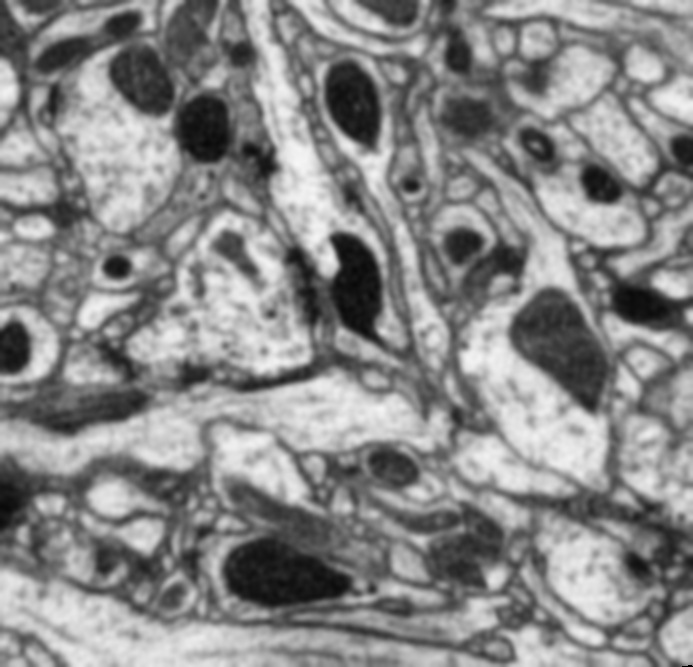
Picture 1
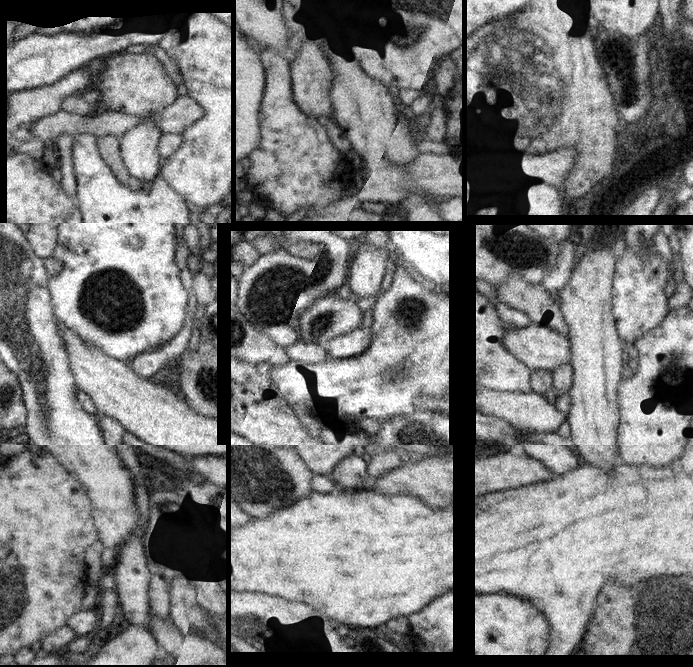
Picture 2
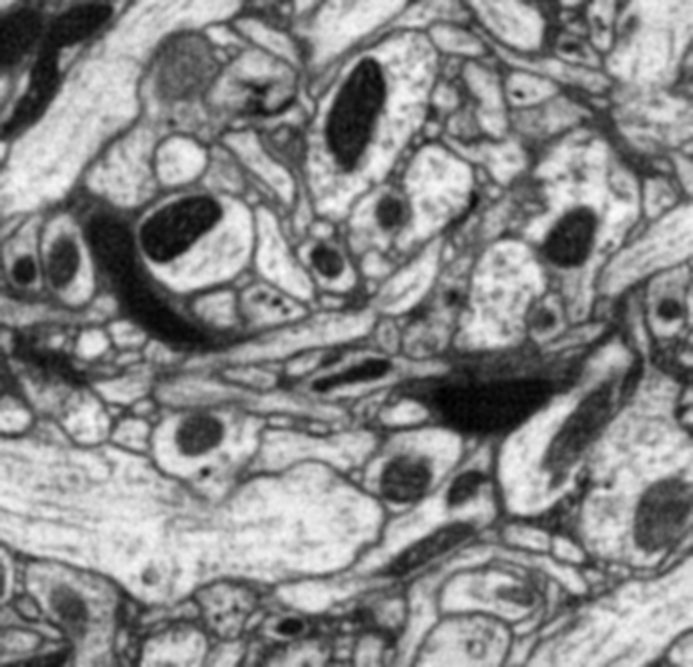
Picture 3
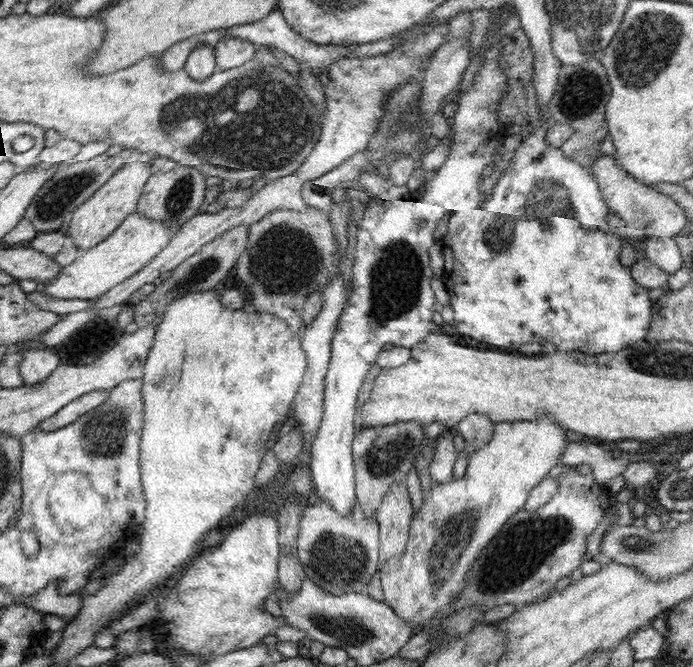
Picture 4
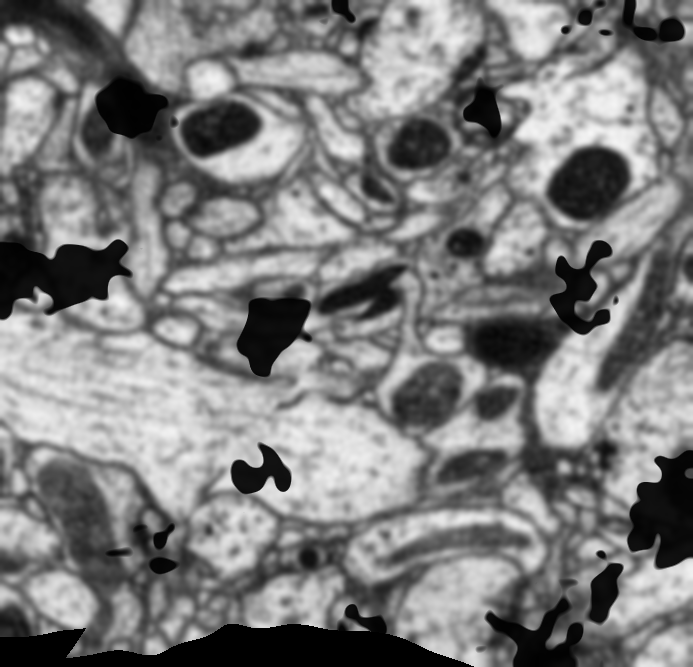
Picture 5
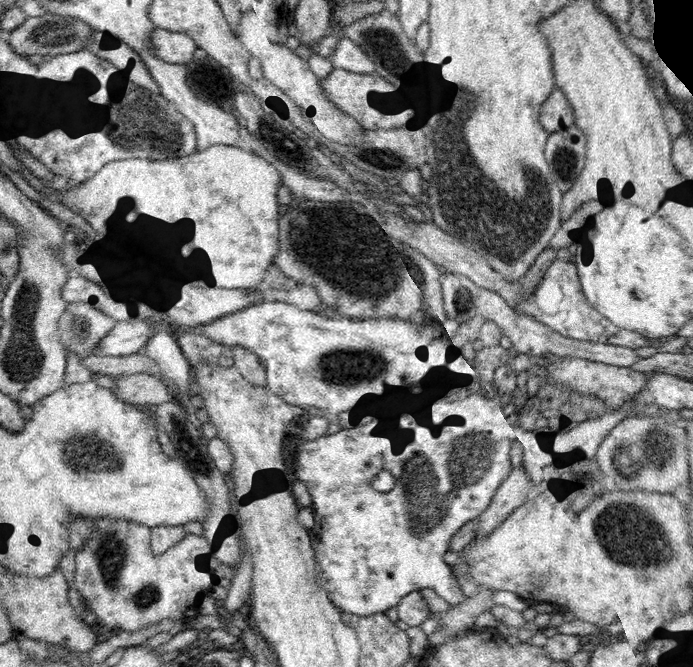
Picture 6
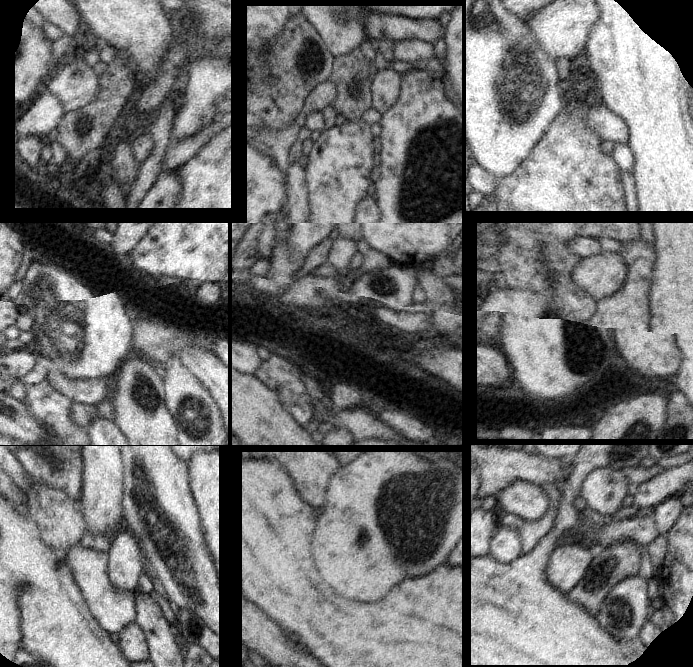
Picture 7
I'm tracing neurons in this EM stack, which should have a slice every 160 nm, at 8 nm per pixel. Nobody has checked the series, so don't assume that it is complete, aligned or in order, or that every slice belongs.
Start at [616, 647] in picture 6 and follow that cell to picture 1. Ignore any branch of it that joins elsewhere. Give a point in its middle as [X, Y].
[26, 191]

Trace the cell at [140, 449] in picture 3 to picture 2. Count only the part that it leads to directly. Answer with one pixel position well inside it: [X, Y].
[559, 460]

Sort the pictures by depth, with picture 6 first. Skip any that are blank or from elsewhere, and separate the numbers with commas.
6, 4, 1, 7, 3, 5, 2

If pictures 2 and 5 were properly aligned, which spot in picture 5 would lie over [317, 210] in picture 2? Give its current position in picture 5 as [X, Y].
[397, 78]

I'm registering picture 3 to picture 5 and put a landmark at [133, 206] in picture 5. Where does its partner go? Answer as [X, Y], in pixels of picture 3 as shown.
[95, 316]

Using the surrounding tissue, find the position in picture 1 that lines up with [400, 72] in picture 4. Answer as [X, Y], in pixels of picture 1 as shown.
[344, 62]

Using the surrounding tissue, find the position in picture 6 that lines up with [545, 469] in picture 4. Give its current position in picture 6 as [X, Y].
[198, 538]

